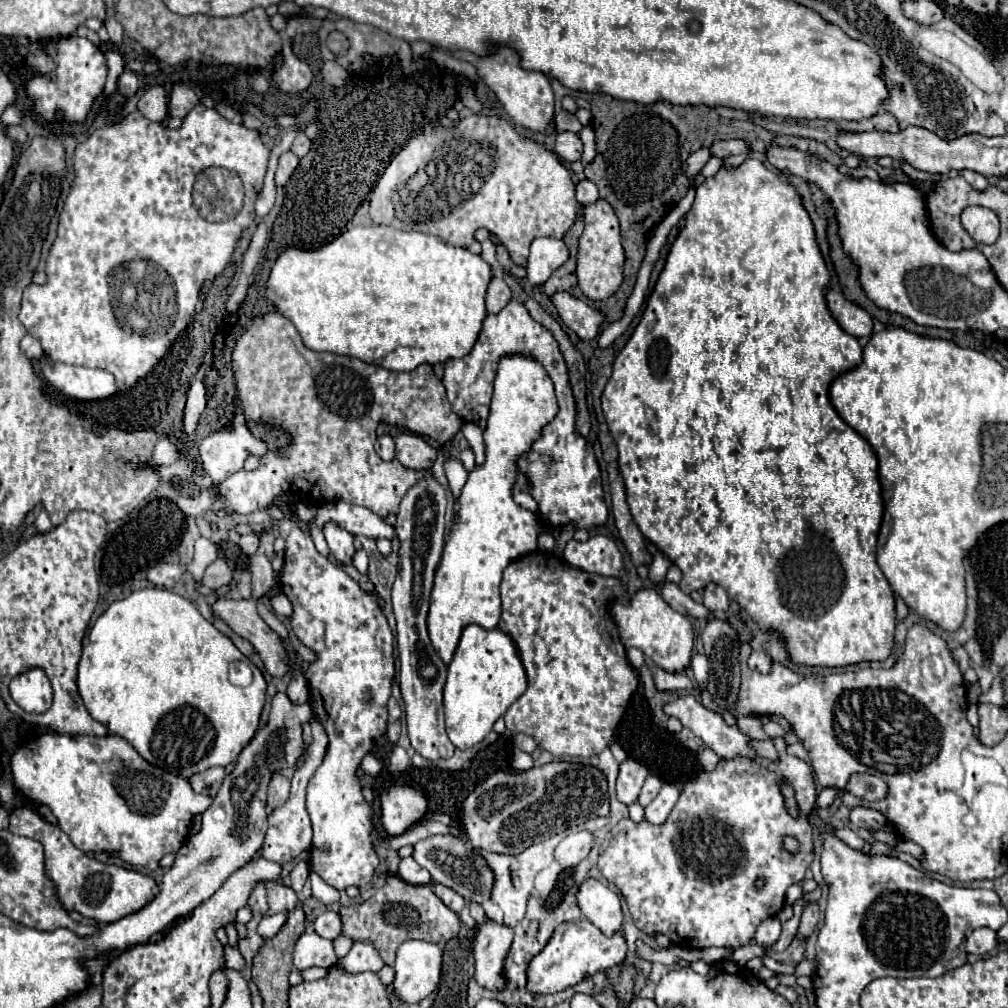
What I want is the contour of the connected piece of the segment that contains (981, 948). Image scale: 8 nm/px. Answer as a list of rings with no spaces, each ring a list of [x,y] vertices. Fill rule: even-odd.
[[[980,927],[974,929],[972,935],[966,939],[966,951],[972,955],[986,955],[988,951],[992,951],[998,945],[998,937],[996,931],[988,929],[988,927]]]

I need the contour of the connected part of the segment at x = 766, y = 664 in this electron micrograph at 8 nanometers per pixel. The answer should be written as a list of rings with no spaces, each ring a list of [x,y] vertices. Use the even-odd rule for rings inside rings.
[[[752,651],[752,655],[748,657],[748,667],[756,669],[760,673],[768,673],[772,667],[772,661],[764,651]]]

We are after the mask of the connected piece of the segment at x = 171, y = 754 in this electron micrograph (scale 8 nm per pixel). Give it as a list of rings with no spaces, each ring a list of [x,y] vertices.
[[[152,587],[152,589],[142,589],[142,591],[136,591],[132,595],[128,595],[126,599],[122,601],[114,601],[98,619],[96,623],[92,625],[90,633],[88,633],[88,641],[84,643],[84,649],[82,649],[82,657],[80,657],[80,663],[78,663],[78,691],[80,691],[80,697],[88,709],[88,713],[100,721],[102,725],[110,727],[110,733],[118,735],[118,737],[124,737],[148,763],[168,771],[168,773],[176,773],[184,779],[196,775],[196,773],[202,773],[210,767],[226,767],[230,763],[236,761],[238,753],[242,751],[242,747],[254,737],[256,729],[258,729],[258,723],[260,723],[260,713],[262,713],[262,707],[264,707],[264,697],[266,697],[266,681],[260,673],[260,669],[256,665],[250,663],[252,667],[252,673],[254,673],[254,681],[248,685],[248,687],[236,687],[228,681],[228,665],[232,661],[246,661],[248,659],[236,649],[236,645],[224,635],[220,633],[210,621],[206,621],[200,611],[184,597],[168,591],[168,589],[158,589],[158,587]]]

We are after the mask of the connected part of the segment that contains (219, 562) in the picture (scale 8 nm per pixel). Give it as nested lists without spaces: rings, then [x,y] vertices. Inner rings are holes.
[[[216,559],[212,565],[208,565],[204,577],[202,577],[202,585],[210,587],[210,589],[218,589],[222,585],[228,585],[232,581],[232,569],[228,567],[228,563],[224,559]]]

